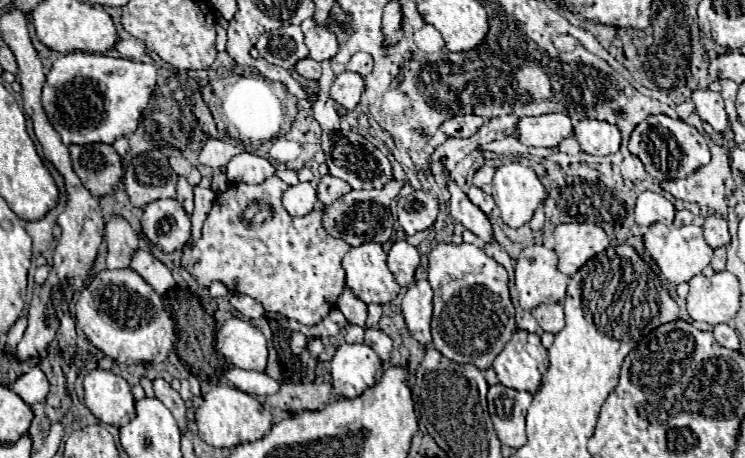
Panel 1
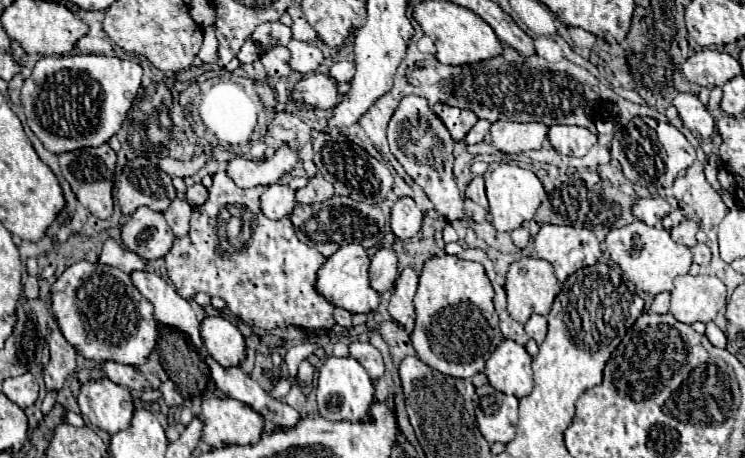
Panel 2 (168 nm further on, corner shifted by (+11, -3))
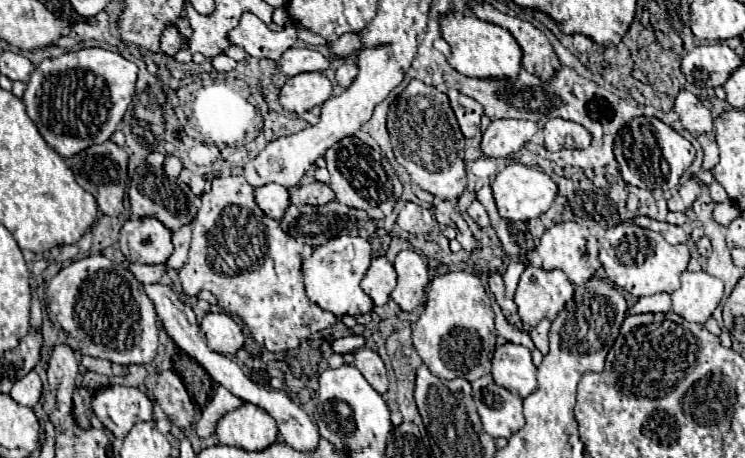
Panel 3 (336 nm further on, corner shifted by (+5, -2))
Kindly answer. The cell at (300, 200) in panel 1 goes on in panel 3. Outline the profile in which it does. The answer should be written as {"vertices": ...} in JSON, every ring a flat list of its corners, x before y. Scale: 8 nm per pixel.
{"vertices":[[263,185,255,189,255,203,259,205,259,209,271,217,271,219,279,219,283,217,285,209,289,207,289,191,283,189,281,185]]}

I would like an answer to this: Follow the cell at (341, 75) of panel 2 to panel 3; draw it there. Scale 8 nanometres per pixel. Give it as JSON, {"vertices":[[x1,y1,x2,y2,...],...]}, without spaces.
{"vertices":[[345,61,345,63,335,71,335,81,337,81,337,85,343,87,343,89,347,89,347,87,353,83,355,77,357,77,357,65,351,63,351,61]]}

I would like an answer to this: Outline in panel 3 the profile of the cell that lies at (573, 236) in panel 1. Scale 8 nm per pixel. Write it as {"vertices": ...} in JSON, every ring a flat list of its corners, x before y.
{"vertices":[[559,223,559,225,553,225,551,229,547,229,537,245,537,253,543,261,541,267,545,271,561,269,573,285,587,283,595,275,595,271,601,267,601,263,597,259,597,253,599,253,597,239,589,233,587,227,581,227,577,223]]}

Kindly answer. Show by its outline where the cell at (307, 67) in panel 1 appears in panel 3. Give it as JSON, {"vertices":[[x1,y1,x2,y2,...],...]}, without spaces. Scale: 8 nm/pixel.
{"vertices":[[245,11,239,19,239,25,227,33,231,45,241,47,251,57,273,59,279,53,287,51,297,41,297,31,293,25,285,25,283,31,271,31,259,17]]}

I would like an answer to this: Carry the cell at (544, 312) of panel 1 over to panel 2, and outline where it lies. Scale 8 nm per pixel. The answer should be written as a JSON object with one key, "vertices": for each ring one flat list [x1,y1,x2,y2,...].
{"vertices":[[533,314,529,318,529,322,525,324,525,332,537,342,541,344,545,340,545,334,547,334,547,318,541,316,541,314]]}

